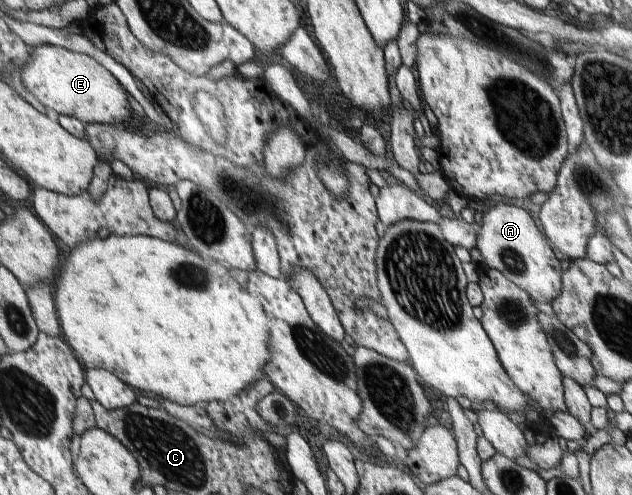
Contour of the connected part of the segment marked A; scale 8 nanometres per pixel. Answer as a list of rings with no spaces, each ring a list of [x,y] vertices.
[[[512,202],[488,204],[488,211],[483,215],[479,225],[476,248],[483,255],[485,265],[501,271],[502,275],[505,275],[512,283],[526,291],[534,301],[552,303],[560,295],[563,288],[563,270],[560,266],[561,255],[556,252],[551,242],[540,232],[534,218],[524,208],[514,206]]]

